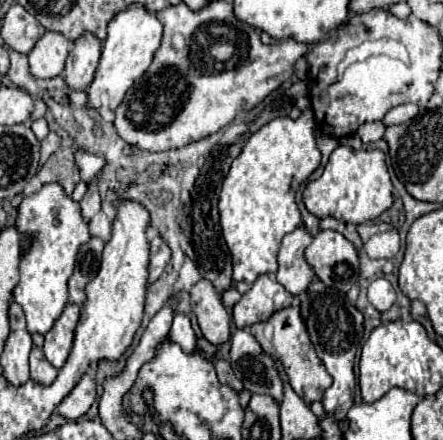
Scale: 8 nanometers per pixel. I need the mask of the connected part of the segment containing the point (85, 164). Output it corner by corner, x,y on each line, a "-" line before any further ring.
80,150
80,152
76,152
76,164
78,164
78,168
80,168
80,178
82,178
86,184
90,184
92,178
94,178
94,176
100,172
100,168
104,166
104,160
98,158
98,156
94,156
94,154
88,154
88,152

